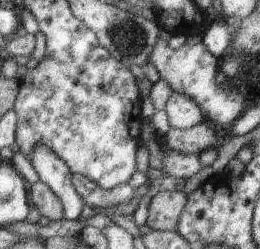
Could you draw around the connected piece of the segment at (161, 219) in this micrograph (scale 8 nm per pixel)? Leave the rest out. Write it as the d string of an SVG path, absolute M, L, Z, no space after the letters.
M183 191L158 192L150 201L146 225L153 230L176 232L179 215L188 202L186 196Z

